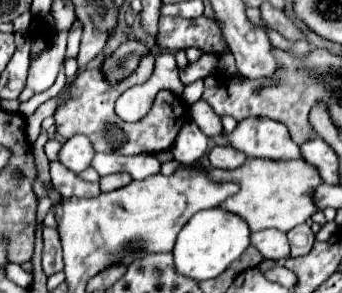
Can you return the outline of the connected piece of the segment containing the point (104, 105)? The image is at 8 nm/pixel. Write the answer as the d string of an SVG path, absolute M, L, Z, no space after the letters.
M98 67L82 71L72 83L72 99L58 107L54 119L56 129L64 139L70 139L78 133L86 135L96 151L102 153L120 153L120 155L140 155L140 153L160 153L168 151L182 129L190 121L190 107L172 91L160 91L156 95L150 115L138 123L126 123L114 113L114 101L122 93L124 85L110 85Z

